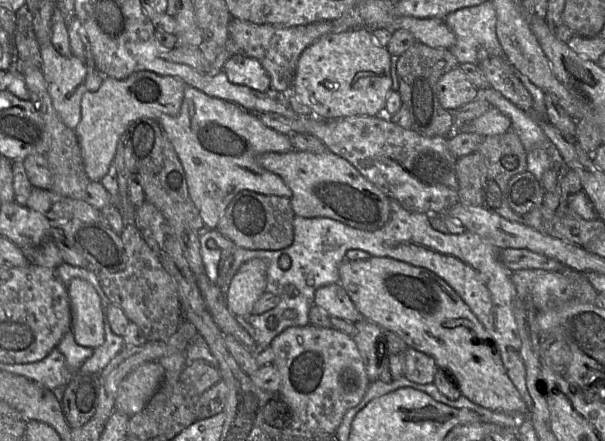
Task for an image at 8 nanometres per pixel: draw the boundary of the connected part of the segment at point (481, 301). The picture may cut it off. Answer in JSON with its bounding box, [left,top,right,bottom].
[199,200,532,415]

